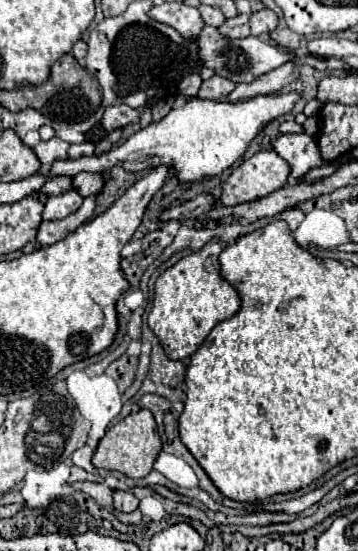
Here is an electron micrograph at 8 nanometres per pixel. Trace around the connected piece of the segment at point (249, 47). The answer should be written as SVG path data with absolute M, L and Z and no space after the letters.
M204 26L196 38L196 44L198 44L198 58L202 60L202 64L206 68L214 70L218 76L224 76L236 84L238 82L252 82L258 76L262 76L262 74L266 74L266 72L270 72L290 60L290 54L280 52L276 46L264 42L262 38L246 36L246 38L230 40L214 26Z

